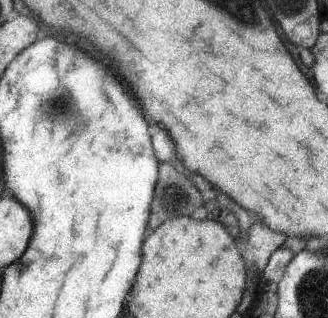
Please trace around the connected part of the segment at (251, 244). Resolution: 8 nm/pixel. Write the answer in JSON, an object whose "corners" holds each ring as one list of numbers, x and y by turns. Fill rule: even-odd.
{"corners":[[261,221,251,227,249,239,243,245,243,255,247,262,247,272,255,265,259,271,265,271,271,255,287,241,285,233,275,233,269,227,265,227]]}

